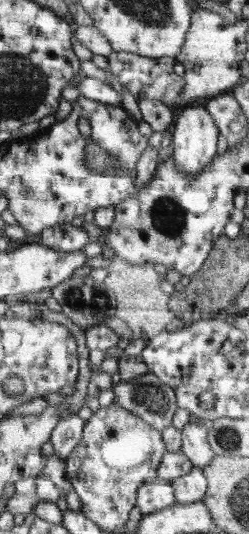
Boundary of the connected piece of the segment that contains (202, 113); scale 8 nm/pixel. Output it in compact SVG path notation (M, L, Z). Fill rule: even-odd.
M198 101L179 109L175 124L172 128L174 142L170 150L176 165L180 171L188 175L198 175L200 171L206 170L213 162L216 152L218 152L218 138L220 129L214 122L212 113L206 109L206 101Z

